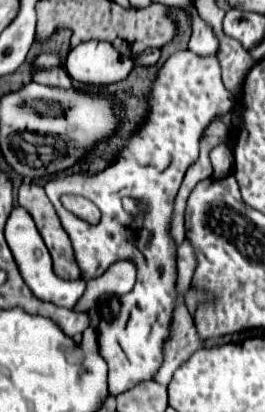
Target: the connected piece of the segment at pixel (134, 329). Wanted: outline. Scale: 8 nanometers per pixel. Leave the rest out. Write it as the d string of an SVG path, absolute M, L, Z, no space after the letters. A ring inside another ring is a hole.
M178 51L158 69L156 81L152 85L152 91L148 95L148 111L138 121L138 131L124 143L122 149L116 153L116 161L106 167L104 171L86 177L86 175L72 175L72 177L54 177L46 183L46 195L52 201L60 223L64 231L68 233L74 249L76 263L82 271L82 279L90 281L100 277L110 265L116 261L132 261L136 265L136 285L130 293L112 297L106 301L104 311L100 311L100 327L96 329L96 341L98 341L98 353L108 363L108 391L110 395L120 395L140 381L152 381L156 375L156 369L160 369L164 361L164 345L170 339L170 325L176 309L176 243L170 237L170 223L172 223L172 209L174 209L174 197L180 189L180 183L184 179L186 169L196 163L198 151L200 151L200 139L206 131L206 127L218 119L222 113L230 111L236 105L236 99L230 91L226 91L222 79L220 79L220 65L216 57L200 57L192 51ZM60 195L82 195L88 197L102 213L102 221L98 225L90 225L70 211L66 211L60 203ZM122 197L132 197L140 203L138 215L126 215L122 209Z

